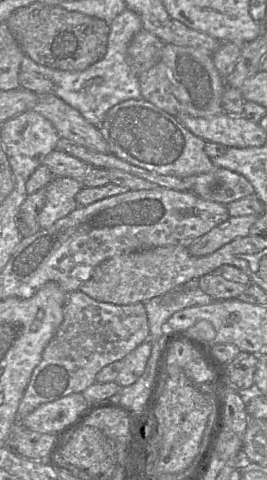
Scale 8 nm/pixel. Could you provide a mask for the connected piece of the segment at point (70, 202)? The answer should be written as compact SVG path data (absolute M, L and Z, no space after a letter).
M54 177L46 186L46 201L39 214L41 229L52 226L78 207L76 195L82 183L70 177Z

